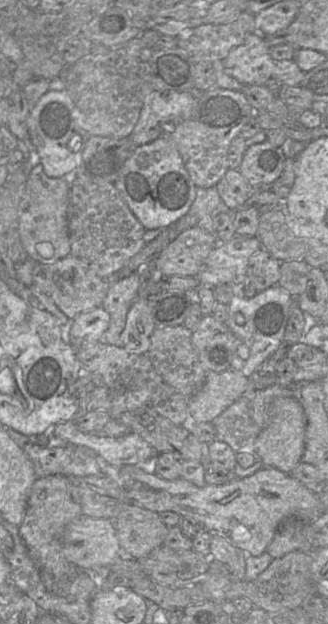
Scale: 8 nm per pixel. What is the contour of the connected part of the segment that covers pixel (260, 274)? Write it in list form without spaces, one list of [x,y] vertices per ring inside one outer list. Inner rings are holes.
[[[262,247],[250,257],[247,264],[247,277],[258,293],[278,284],[281,262],[271,257]]]

